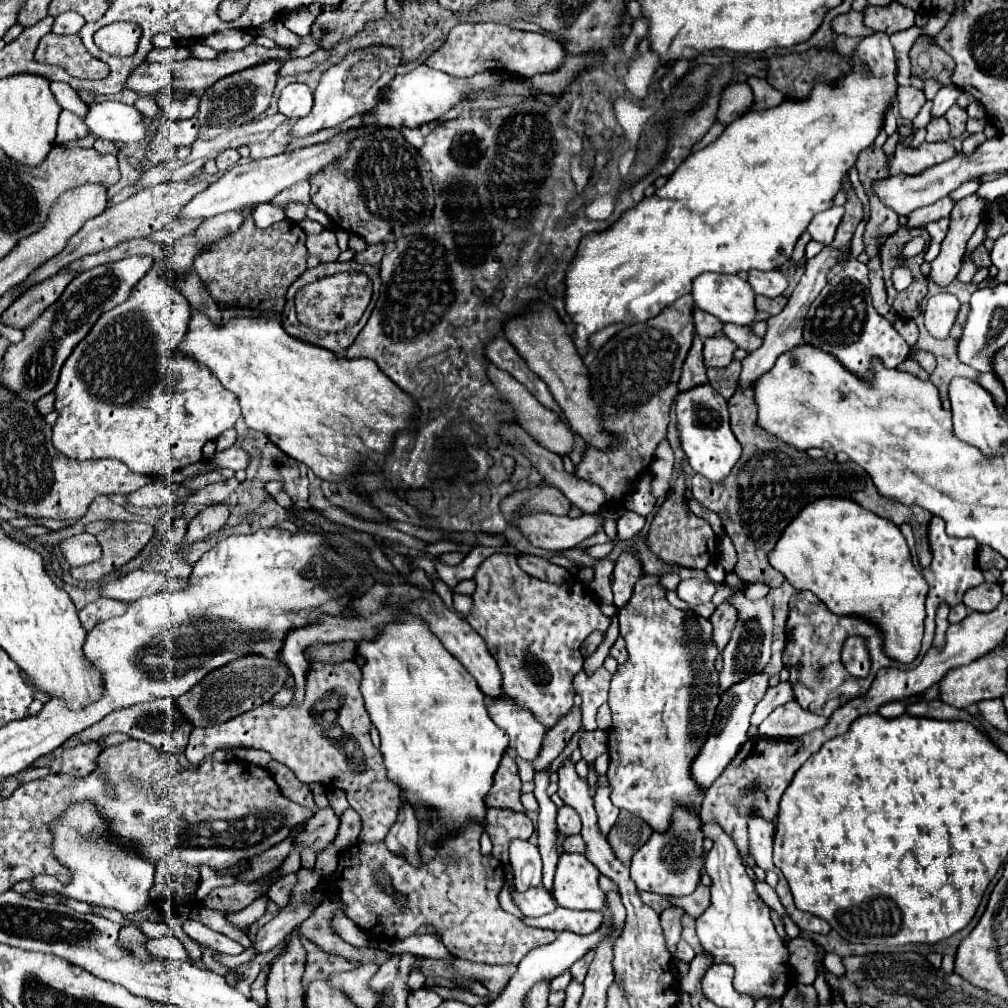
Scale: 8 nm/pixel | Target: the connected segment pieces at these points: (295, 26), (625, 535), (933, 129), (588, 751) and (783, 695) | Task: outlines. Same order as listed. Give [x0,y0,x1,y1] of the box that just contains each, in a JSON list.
[[284,3,322,37],[616,511,646,541],[926,117,950,141],[580,729,606,763],[752,681,794,725]]

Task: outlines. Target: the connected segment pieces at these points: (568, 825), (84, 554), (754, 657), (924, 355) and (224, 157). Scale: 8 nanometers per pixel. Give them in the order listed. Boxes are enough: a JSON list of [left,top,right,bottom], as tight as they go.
[[556,805,580,835],[60,533,102,567],[720,593,772,691],[908,351,936,373],[216,149,240,171]]

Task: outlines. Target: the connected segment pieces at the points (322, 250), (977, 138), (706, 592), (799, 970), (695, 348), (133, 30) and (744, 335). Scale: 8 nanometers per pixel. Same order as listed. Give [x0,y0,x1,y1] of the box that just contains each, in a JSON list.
[[306,229,340,263],[962,132,986,155],[676,579,716,605],[788,937,818,985],[678,334,708,391],[94,23,140,57],[722,323,762,353]]

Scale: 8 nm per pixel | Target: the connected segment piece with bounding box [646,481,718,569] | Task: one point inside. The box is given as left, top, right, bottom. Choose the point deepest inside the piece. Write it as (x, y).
(676, 535)

